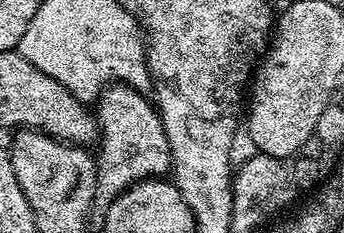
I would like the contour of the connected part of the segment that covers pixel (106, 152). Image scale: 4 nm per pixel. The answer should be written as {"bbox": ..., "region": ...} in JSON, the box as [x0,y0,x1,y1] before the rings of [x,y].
{"bbox":[95,83,173,199],"region":[[[114,83],[96,98],[95,116],[101,145],[101,150],[95,153],[97,188],[104,196],[106,193],[106,198],[112,199],[140,181],[164,178],[173,168],[161,115],[157,112],[156,104],[145,96],[140,89]]]}

